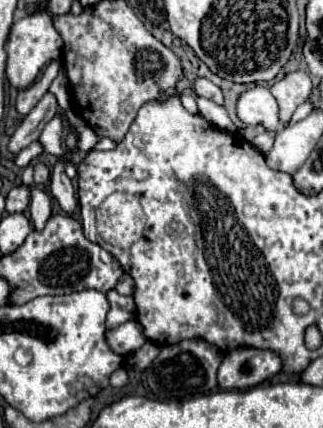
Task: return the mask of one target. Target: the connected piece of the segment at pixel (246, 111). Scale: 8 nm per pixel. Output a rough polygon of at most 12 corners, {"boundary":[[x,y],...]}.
{"boundary":[[264,84],[242,92],[236,114],[246,126],[278,130],[278,104]]}

